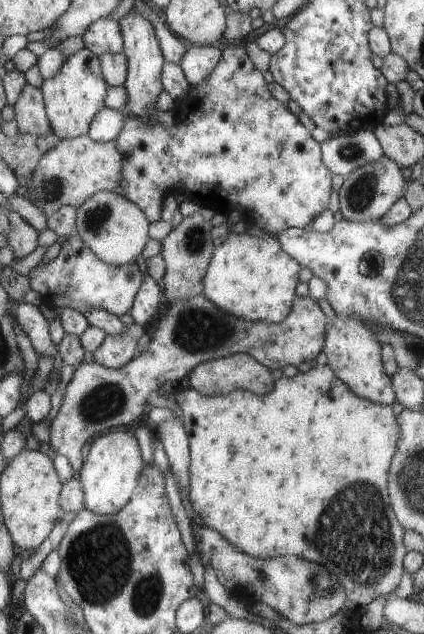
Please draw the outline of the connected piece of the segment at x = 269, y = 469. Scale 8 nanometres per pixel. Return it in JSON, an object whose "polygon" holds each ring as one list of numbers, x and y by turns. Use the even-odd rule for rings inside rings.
{"polygon":[[328,364,300,369,297,374,290,376,290,379,286,377,286,379,274,381,274,391,270,391,270,395,252,395,248,391,234,390,229,394,205,396,190,387,178,388,174,395,181,407,179,416,189,447,188,499,193,511,200,515,207,528,217,531,235,548,255,558,270,559,286,555,286,557,302,558,335,571,337,583,341,584,345,591,346,611,358,610,373,599,386,596,396,589,404,571,404,557,408,552,402,544,404,528,396,518,389,502,388,479,386,479,386,469,388,465,391,465,401,433,399,425,396,425,396,417,390,411,390,404,374,403,354,395,350,387,337,378,333,368]]}

